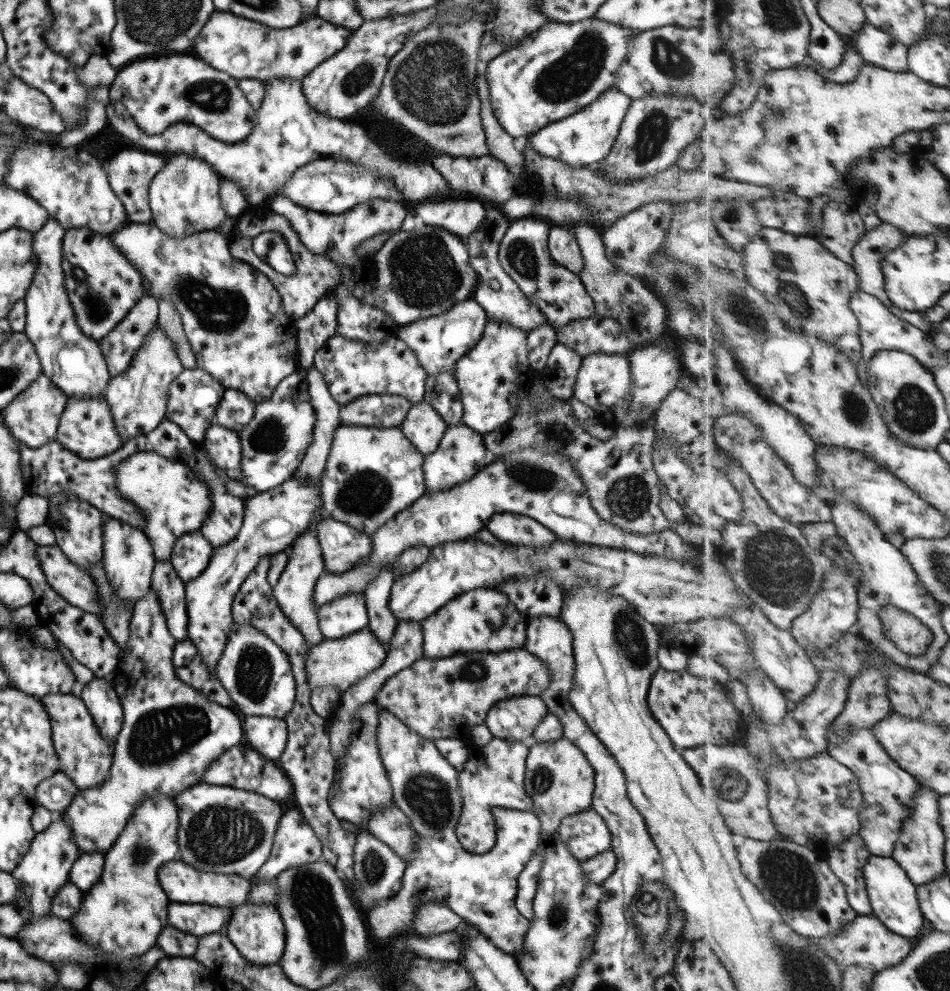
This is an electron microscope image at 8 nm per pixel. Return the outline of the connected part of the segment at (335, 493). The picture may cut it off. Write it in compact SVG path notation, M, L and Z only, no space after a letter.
M340 424L334 434L332 449L330 450L323 474L321 475L321 494L322 494L322 510L325 514L332 515L336 521L344 521L348 525L358 529L366 535L375 533L384 523L393 518L403 510L409 508L416 500L420 499L426 492L427 487L424 479L423 463L424 456L408 441L408 438L403 434L398 427L362 427L362 426L347 426Z

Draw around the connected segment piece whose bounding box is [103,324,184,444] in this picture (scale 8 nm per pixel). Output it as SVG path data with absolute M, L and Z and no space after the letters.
M158 324L158 327L154 327L144 337L144 343L136 351L130 367L124 373L111 377L103 392L105 401L110 405L114 423L123 444L130 437L155 430L160 422L163 422L168 406L168 390L171 382L182 370L184 367L176 353L174 341L166 337L164 329Z

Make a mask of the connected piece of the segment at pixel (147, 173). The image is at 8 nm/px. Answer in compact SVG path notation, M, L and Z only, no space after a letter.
M131 148L120 149L116 156L106 163L104 168L107 171L111 189L122 201L130 222L150 223L153 221L149 202L150 183L166 163L168 160L162 154L146 153Z

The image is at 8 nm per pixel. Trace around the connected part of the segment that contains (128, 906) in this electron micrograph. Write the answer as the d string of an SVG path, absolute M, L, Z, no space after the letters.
M148 795L136 805L132 817L114 845L105 852L105 863L100 880L83 892L82 903L76 915L70 918L76 935L86 944L98 948L108 958L120 963L123 958L141 957L156 946L158 934L169 925L168 908L171 900L158 880L158 870L166 862L178 860L178 805L173 796Z

